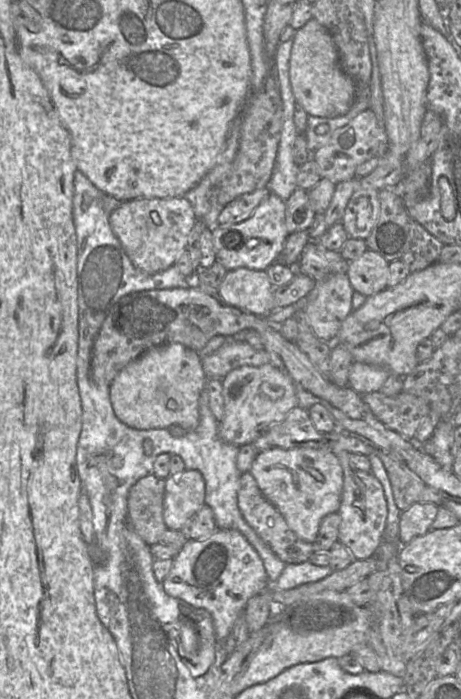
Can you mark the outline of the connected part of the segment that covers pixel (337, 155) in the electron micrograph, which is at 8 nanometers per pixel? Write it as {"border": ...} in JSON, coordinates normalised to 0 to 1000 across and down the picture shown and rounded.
{"border":[[[796,156],[781,160],[753,179],[731,185],[705,207],[679,217],[672,229],[688,233],[698,255],[733,263],[772,255],[774,239],[807,226],[831,223],[842,207],[842,195],[831,176],[803,156]]]}

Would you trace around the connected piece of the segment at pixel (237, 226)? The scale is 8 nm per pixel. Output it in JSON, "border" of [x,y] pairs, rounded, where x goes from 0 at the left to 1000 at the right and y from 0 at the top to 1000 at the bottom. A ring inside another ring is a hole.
{"border":[[[586,276],[538,313],[460,328],[469,375],[495,388],[514,383],[577,386],[601,375],[627,335],[618,320],[618,303],[618,288]]]}

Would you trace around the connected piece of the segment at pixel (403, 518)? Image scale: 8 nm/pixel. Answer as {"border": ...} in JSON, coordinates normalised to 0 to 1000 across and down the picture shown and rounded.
{"border":[[[900,720],[868,735],[866,775],[881,778],[935,757],[952,724],[941,720]]]}

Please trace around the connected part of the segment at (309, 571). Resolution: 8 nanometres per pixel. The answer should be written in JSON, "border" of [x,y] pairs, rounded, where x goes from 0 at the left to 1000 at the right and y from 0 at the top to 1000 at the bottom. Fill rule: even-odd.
{"border":[[[670,801],[653,805],[625,805],[594,834],[594,843],[631,844],[666,834],[688,833],[722,818],[714,810],[688,810]]]}

